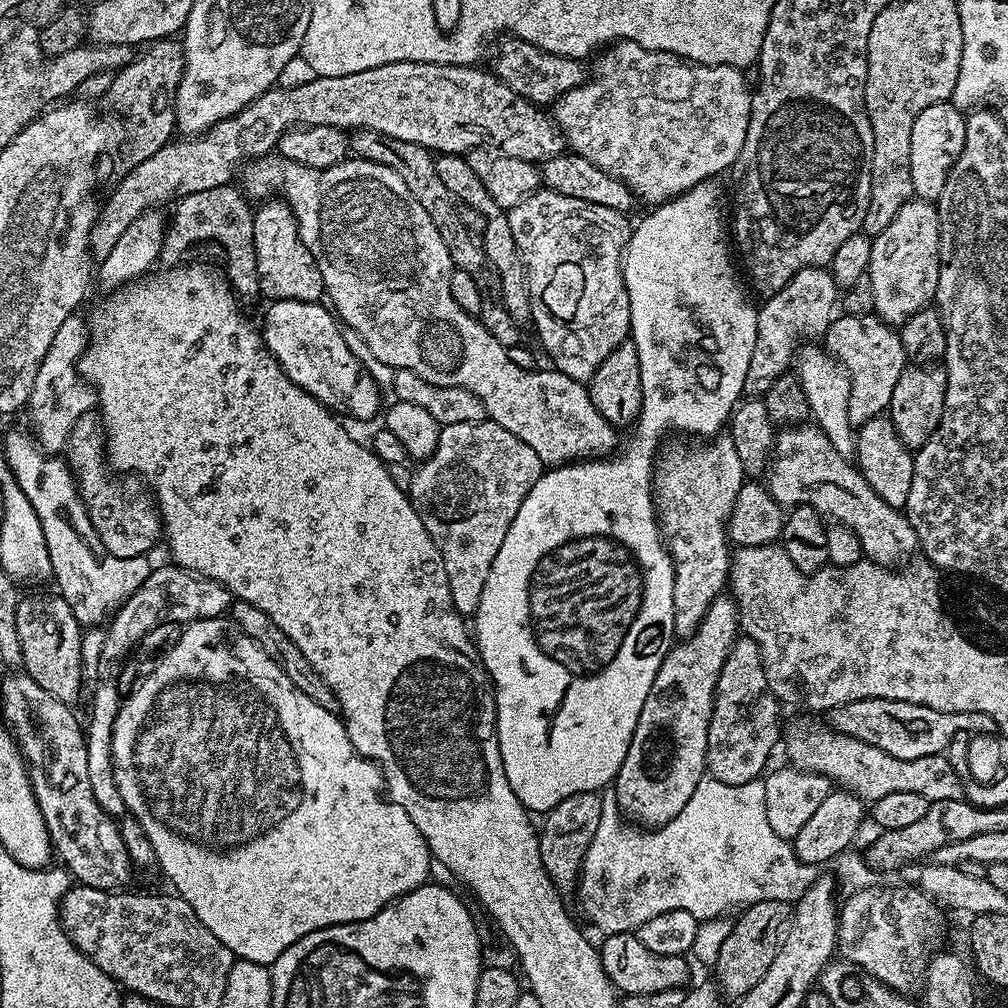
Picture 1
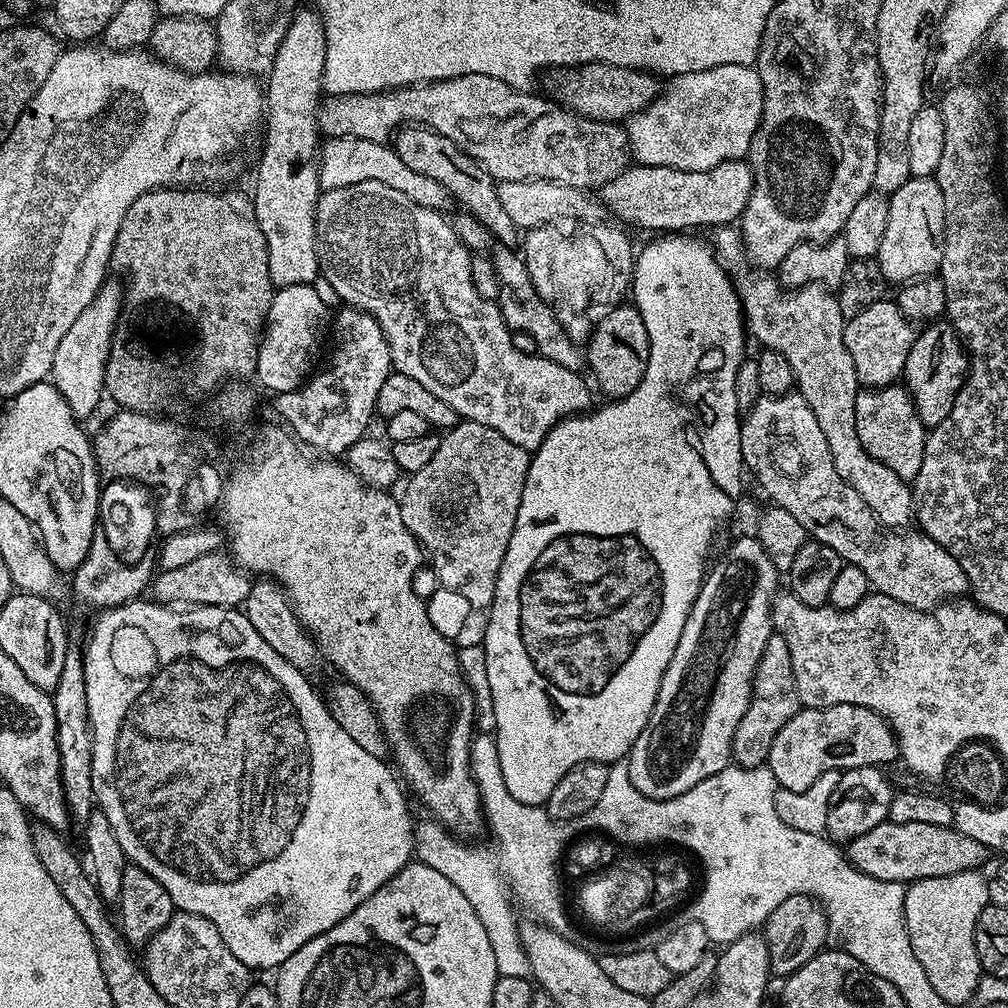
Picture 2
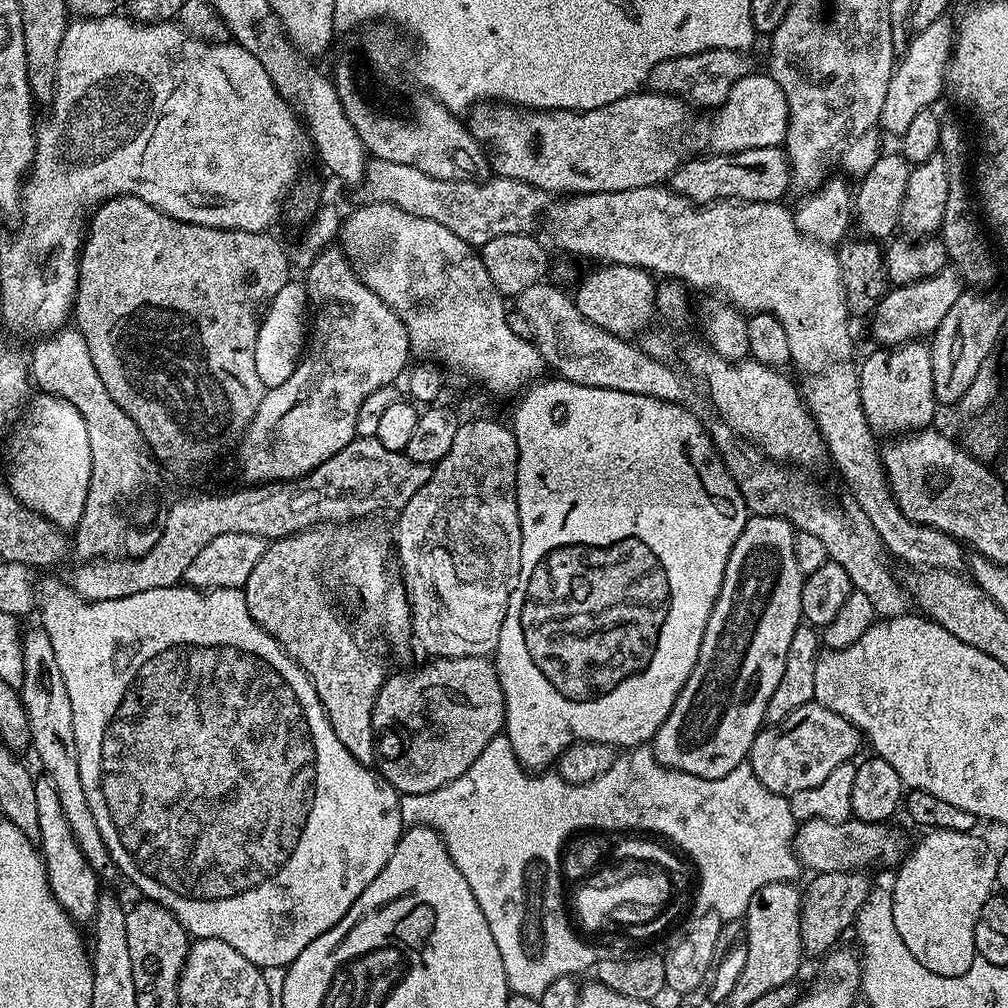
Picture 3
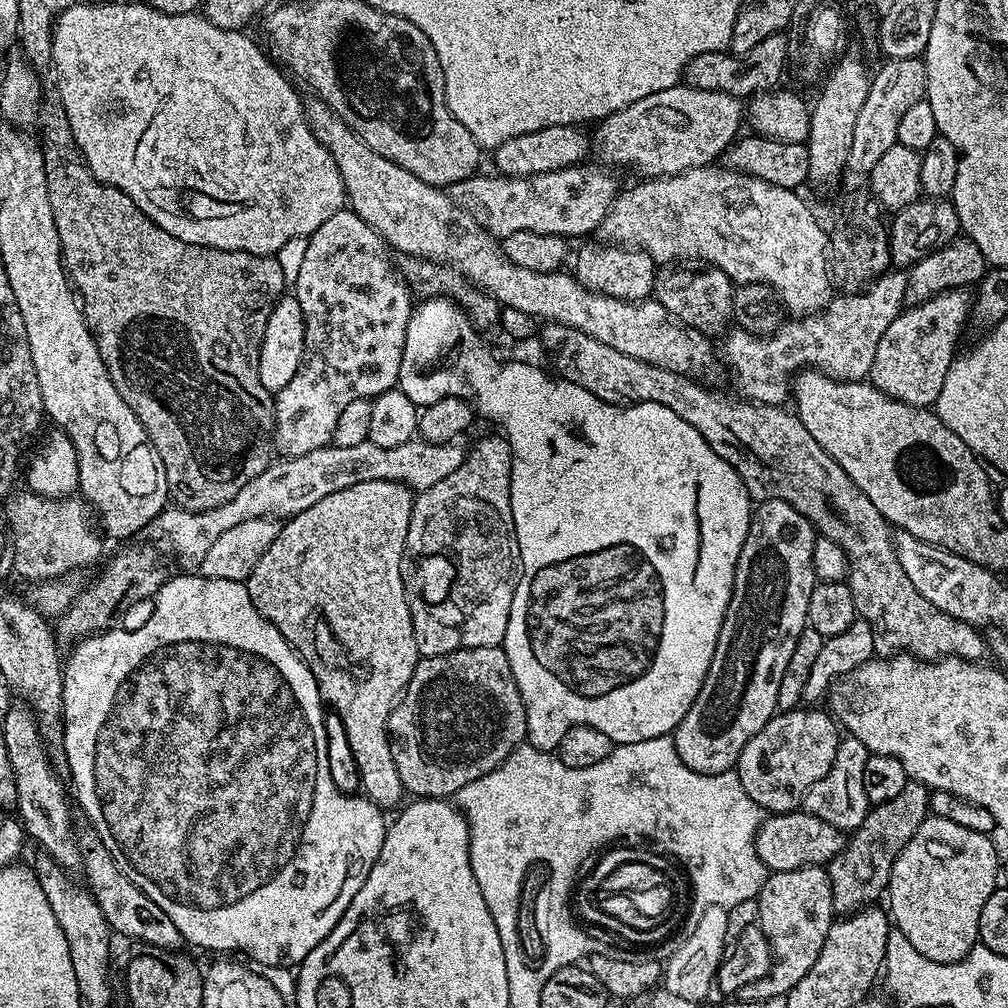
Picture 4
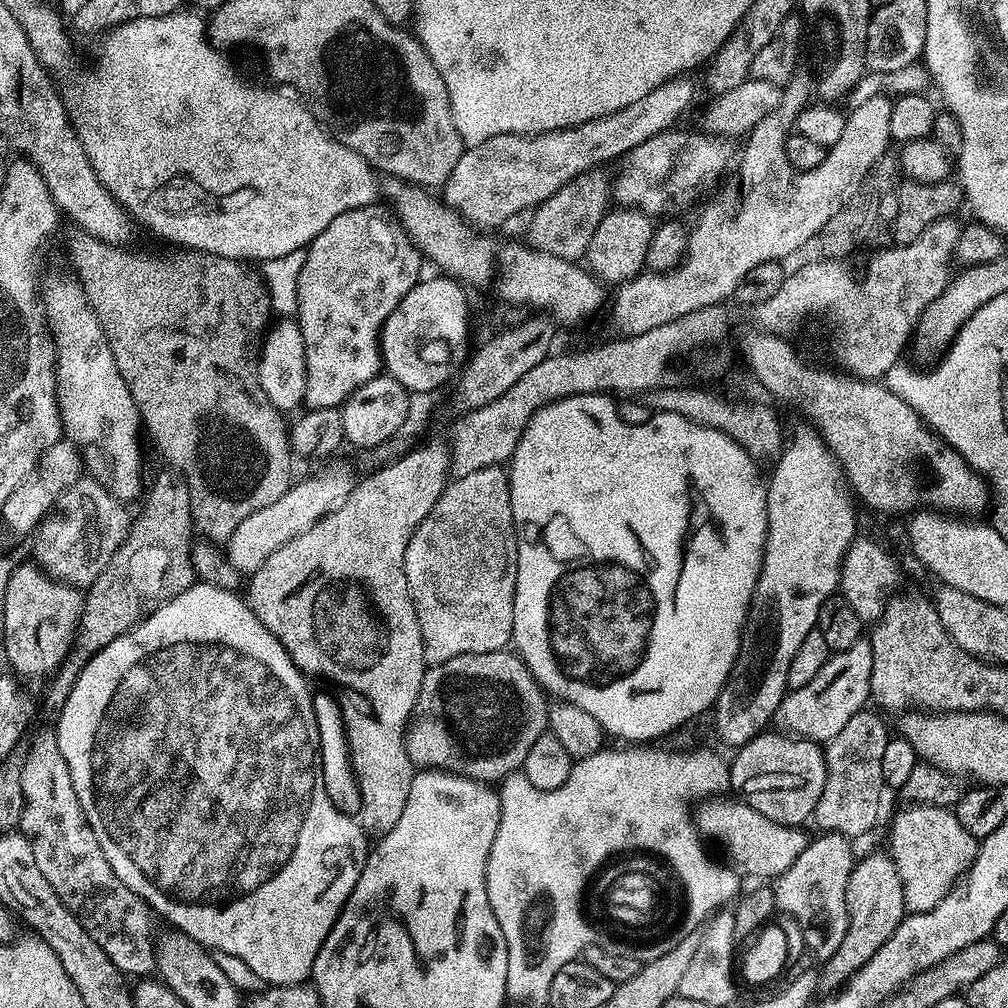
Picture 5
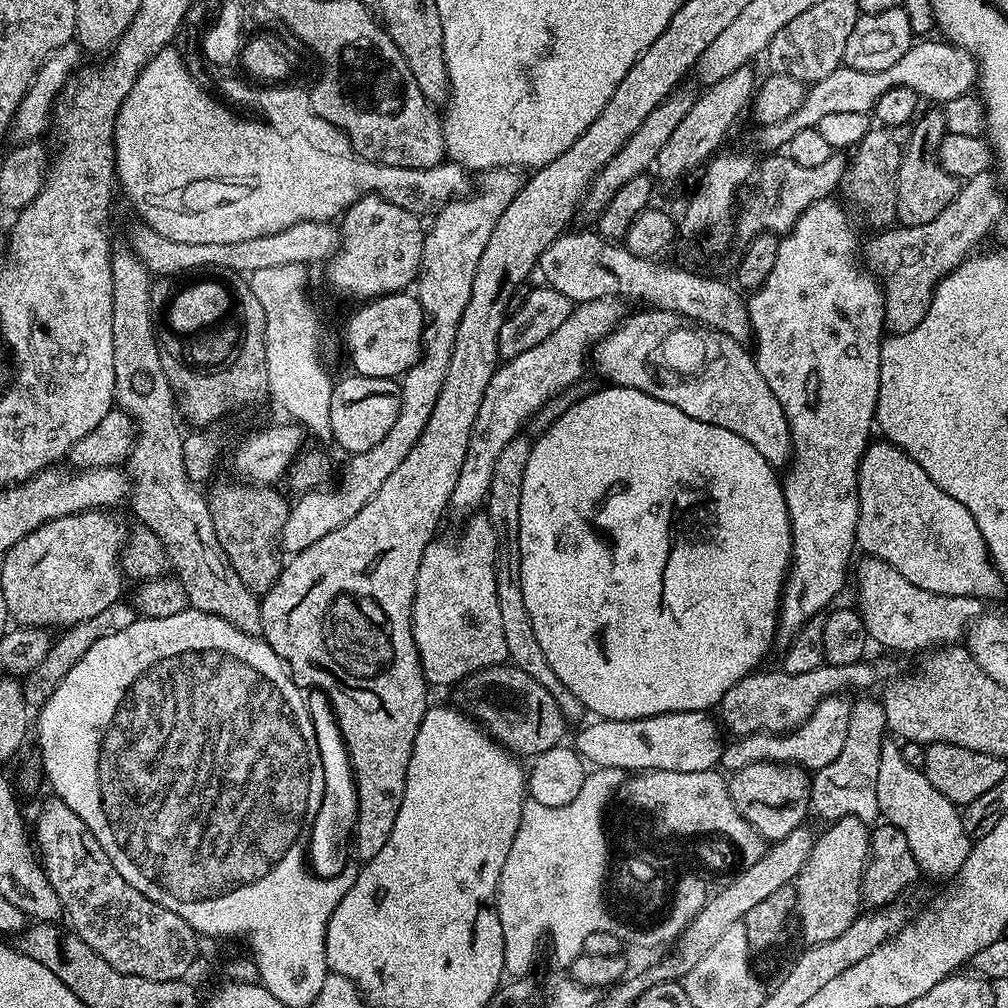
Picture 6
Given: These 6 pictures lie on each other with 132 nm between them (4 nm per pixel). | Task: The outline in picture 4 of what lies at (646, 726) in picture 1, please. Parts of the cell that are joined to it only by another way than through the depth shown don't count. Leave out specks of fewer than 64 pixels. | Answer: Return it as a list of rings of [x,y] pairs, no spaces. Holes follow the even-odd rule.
[[[781,500],[763,501],[753,511],[748,537],[734,574],[730,606],[726,606],[714,658],[710,658],[710,670],[706,670],[698,698],[694,698],[672,736],[678,758],[682,758],[690,770],[727,772],[735,769],[736,759],[742,754],[746,742],[750,742],[750,738],[754,738],[754,734],[758,734],[758,730],[776,715],[778,686],[782,686],[782,674],[786,674],[790,654],[794,654],[794,646],[807,625],[810,594],[818,583],[812,569],[812,551],[817,535],[809,520],[798,514],[794,506]]]

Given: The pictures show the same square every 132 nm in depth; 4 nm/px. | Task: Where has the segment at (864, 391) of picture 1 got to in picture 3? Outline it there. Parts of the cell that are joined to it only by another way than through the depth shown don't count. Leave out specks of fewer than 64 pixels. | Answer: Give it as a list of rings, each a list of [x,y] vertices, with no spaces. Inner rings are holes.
[[[952,266],[943,268],[938,275],[928,276],[916,284],[889,287],[880,300],[880,305],[870,316],[872,336],[880,343],[877,345],[899,346],[931,337],[942,322],[942,318],[946,318],[950,306],[954,306],[954,302],[958,302],[961,291],[961,277]]]

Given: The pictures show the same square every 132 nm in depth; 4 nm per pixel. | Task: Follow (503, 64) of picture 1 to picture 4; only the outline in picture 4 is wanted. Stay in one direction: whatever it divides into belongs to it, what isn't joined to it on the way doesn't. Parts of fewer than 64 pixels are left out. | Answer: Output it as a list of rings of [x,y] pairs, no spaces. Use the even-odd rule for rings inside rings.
[[[776,32],[770,38],[758,42],[758,46],[754,46],[754,50],[750,50],[744,56],[735,55],[728,50],[698,54],[693,60],[688,61],[682,80],[698,90],[725,92],[731,96],[750,98],[755,94],[769,92],[779,85],[776,83],[784,76],[784,63],[787,62],[788,55],[790,49],[787,35],[784,32]]]

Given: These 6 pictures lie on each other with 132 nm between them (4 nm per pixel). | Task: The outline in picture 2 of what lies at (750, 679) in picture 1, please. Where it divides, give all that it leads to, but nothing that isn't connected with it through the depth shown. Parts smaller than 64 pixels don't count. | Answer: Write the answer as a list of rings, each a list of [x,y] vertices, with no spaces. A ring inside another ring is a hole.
[[[773,634],[766,642],[766,650],[756,667],[756,679],[752,681],[752,704],[746,710],[742,722],[738,722],[738,730],[732,739],[732,760],[742,768],[761,767],[768,759],[770,746],[778,730],[782,730],[782,726],[786,726],[786,722],[790,722],[790,718],[794,718],[801,707],[800,699],[796,696],[794,666],[790,666],[790,646],[786,646],[786,638]]]

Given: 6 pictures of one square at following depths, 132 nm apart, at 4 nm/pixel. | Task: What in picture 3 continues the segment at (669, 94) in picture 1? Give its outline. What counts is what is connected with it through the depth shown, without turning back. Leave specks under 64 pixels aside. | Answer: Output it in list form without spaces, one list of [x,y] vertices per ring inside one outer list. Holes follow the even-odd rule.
[[[767,74],[744,76],[730,90],[720,107],[715,109],[708,128],[708,144],[713,153],[741,152],[759,148],[779,148],[788,129],[788,107],[782,86]]]

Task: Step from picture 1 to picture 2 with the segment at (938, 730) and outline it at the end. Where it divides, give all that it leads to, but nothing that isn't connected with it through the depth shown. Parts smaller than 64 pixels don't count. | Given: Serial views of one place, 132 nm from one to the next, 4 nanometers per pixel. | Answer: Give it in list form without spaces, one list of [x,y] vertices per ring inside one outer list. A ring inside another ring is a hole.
[[[839,704],[825,708],[801,707],[794,718],[778,730],[766,766],[774,774],[779,787],[801,792],[831,768],[874,768],[897,763],[897,760],[896,734],[877,712],[866,706]]]

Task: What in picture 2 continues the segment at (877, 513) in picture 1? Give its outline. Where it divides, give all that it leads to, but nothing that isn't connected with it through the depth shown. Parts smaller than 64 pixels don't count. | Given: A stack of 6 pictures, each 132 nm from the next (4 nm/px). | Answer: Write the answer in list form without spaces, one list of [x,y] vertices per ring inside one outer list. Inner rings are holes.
[[[799,391],[784,392],[781,396],[759,396],[751,408],[743,413],[740,422],[740,445],[743,467],[747,471],[749,468],[756,475],[761,490],[772,499],[769,501],[775,507],[787,510],[792,517],[798,518],[805,533],[820,544],[830,546],[830,550],[837,552],[844,564],[857,564],[875,591],[923,612],[939,608],[941,604],[963,597],[960,595],[966,590],[969,591],[969,576],[947,550],[924,535],[923,531],[885,528],[880,519],[872,513],[870,506],[866,506],[866,502],[858,498],[858,490],[854,490],[854,486],[847,484],[842,474],[834,470],[830,446],[826,446],[822,426],[818,426],[814,410],[810,410],[806,398],[802,398]]]

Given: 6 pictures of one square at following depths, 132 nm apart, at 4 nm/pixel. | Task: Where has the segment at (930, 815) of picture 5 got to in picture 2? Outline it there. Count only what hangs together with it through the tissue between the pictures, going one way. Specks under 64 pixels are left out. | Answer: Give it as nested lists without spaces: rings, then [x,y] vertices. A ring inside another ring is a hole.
[[[983,871],[946,874],[942,878],[914,880],[904,889],[904,921],[910,934],[910,946],[930,978],[930,986],[938,990],[950,1006],[971,1001],[980,984],[982,969],[976,953],[974,934],[978,914],[990,903],[988,884]]]

